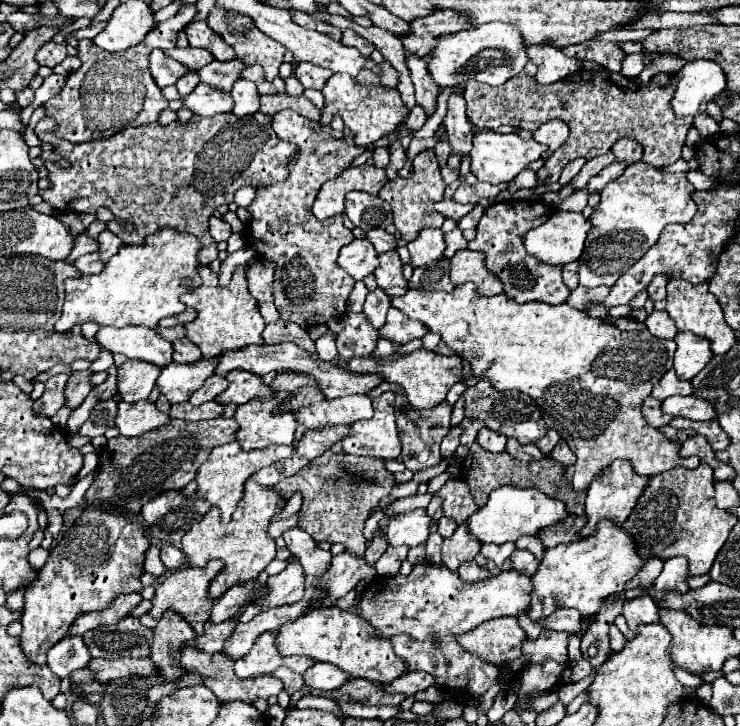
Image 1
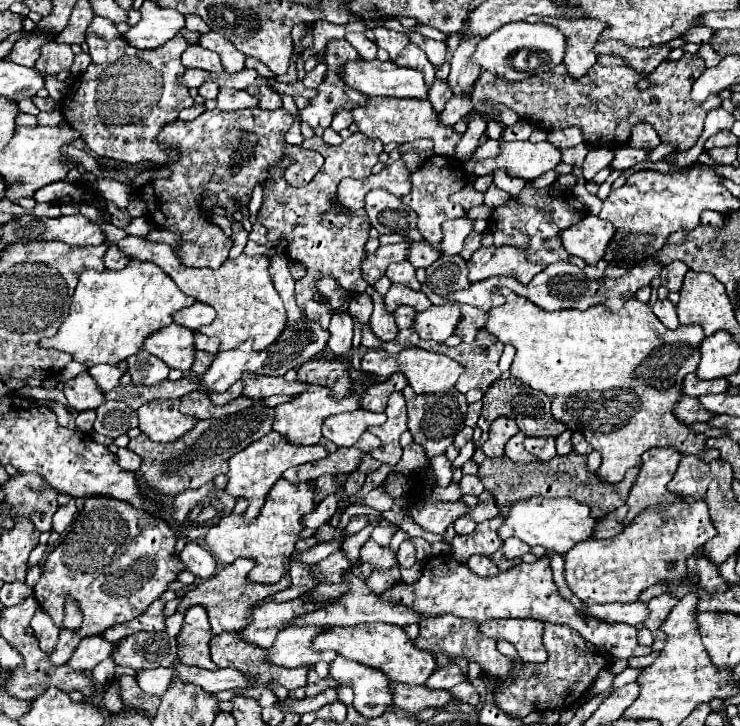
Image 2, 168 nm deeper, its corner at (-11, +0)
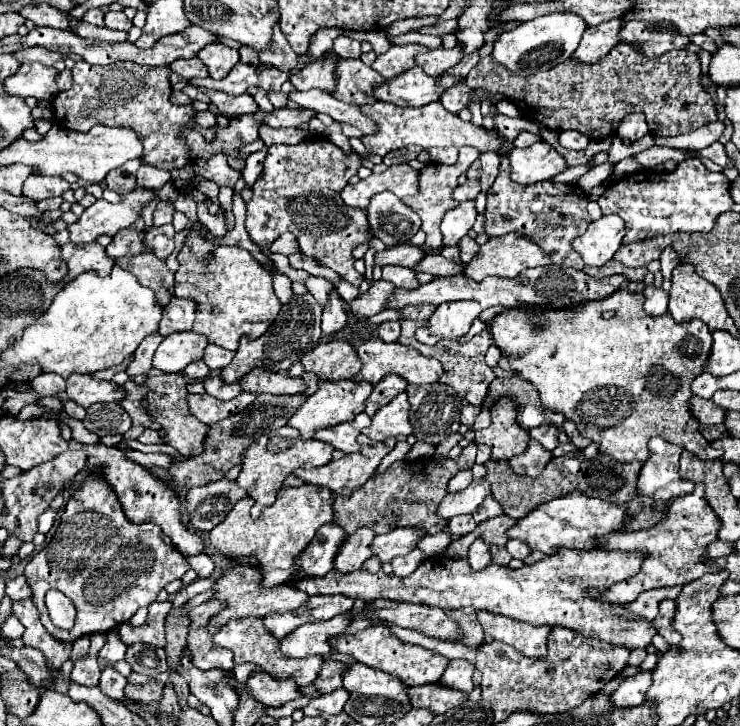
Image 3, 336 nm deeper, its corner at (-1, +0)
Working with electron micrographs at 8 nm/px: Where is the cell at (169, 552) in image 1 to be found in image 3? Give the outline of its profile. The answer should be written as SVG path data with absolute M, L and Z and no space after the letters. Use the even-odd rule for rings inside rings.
M206 553L190 555L190 557L186 557L186 561L190 563L190 569L194 569L198 573L198 577L210 577L214 571L214 563Z

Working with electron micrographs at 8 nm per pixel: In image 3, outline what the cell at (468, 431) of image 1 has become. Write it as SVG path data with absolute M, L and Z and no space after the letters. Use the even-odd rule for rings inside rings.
M500 399L490 411L492 423L486 429L476 431L476 443L488 445L492 449L492 459L510 459L512 455L520 455L528 445L528 431L518 427L516 409L510 399Z

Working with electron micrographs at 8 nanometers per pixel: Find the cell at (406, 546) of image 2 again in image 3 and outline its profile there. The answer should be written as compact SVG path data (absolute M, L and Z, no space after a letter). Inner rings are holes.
M414 549L410 551L410 555L402 555L402 557L394 557L392 559L392 569L394 569L394 575L398 577L406 577L410 573L414 573L418 569L418 565L426 559L426 555L420 551L420 549Z

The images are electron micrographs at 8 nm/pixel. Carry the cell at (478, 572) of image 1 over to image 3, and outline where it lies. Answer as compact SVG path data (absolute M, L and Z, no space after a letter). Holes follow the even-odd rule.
M476 539L476 541L470 545L468 561L470 561L470 567L472 567L474 571L480 571L480 569L484 569L484 567L490 563L488 545L486 545L482 539Z

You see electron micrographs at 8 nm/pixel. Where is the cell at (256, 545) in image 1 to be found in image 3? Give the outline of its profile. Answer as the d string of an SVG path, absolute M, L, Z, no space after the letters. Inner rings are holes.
M314 485L280 487L276 501L270 507L264 507L258 519L250 517L253 504L251 497L238 501L226 519L208 533L208 543L228 559L254 557L262 573L262 585L276 587L294 573L294 557L312 541L316 529L332 521L332 497L330 491L326 491L324 499L324 489Z

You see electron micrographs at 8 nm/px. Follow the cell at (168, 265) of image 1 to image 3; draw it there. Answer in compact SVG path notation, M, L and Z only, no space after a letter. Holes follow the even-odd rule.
M114 265L110 275L98 277L94 271L84 271L74 281L70 281L52 301L46 313L42 313L22 335L20 341L12 343L6 351L2 351L2 359L10 365L20 363L38 363L44 371L58 373L68 377L72 373L94 373L108 367L114 367L134 355L136 347L154 331L158 331L158 323L162 319L164 307L158 303L156 293L150 287L138 283L138 277L130 271Z

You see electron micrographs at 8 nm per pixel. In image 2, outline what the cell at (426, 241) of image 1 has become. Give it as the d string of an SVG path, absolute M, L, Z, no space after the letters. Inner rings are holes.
M462 215L460 219L446 221L442 227L444 239L440 243L440 251L444 255L456 255L462 251L462 243L468 237L468 233L474 229L474 221L468 215Z

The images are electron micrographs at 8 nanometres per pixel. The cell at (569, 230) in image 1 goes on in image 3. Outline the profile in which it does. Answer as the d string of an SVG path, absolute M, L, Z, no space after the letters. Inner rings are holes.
M606 215L586 229L584 235L574 239L574 251L578 251L586 265L602 267L614 257L624 237L624 221L618 215Z

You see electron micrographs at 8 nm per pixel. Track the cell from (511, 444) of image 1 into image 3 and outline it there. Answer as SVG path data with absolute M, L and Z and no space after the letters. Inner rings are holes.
M540 425L530 431L530 437L536 439L538 443L542 443L542 447L546 447L546 451L554 451L558 445L558 429L554 425Z

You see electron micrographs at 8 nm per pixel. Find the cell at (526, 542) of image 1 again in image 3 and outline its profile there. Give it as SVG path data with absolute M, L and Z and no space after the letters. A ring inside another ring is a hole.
M666 587L666 589L652 589L646 591L642 595L638 595L638 599L634 603L626 603L622 605L624 611L634 611L634 615L644 617L646 621L652 621L658 615L658 603L662 599L676 599L682 587Z

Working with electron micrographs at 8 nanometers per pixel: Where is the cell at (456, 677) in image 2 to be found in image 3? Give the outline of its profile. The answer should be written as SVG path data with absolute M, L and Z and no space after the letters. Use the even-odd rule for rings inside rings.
M450 661L438 683L446 685L446 687L454 687L456 691L462 691L462 693L472 693L472 689L474 689L472 673L474 673L472 663L468 663L468 661Z

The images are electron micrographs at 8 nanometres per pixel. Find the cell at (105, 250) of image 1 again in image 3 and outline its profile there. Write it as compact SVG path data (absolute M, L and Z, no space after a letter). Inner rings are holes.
M194 231L187 234L184 247L178 253L180 267L176 271L174 295L180 299L196 301L198 309L192 327L194 333L206 335L208 341L214 345L236 351L242 335L254 341L272 325L282 303L274 295L270 273L246 249L222 245L212 249L214 253L212 263L202 263L200 255L197 259L197 246L212 244L203 238L201 234Z

